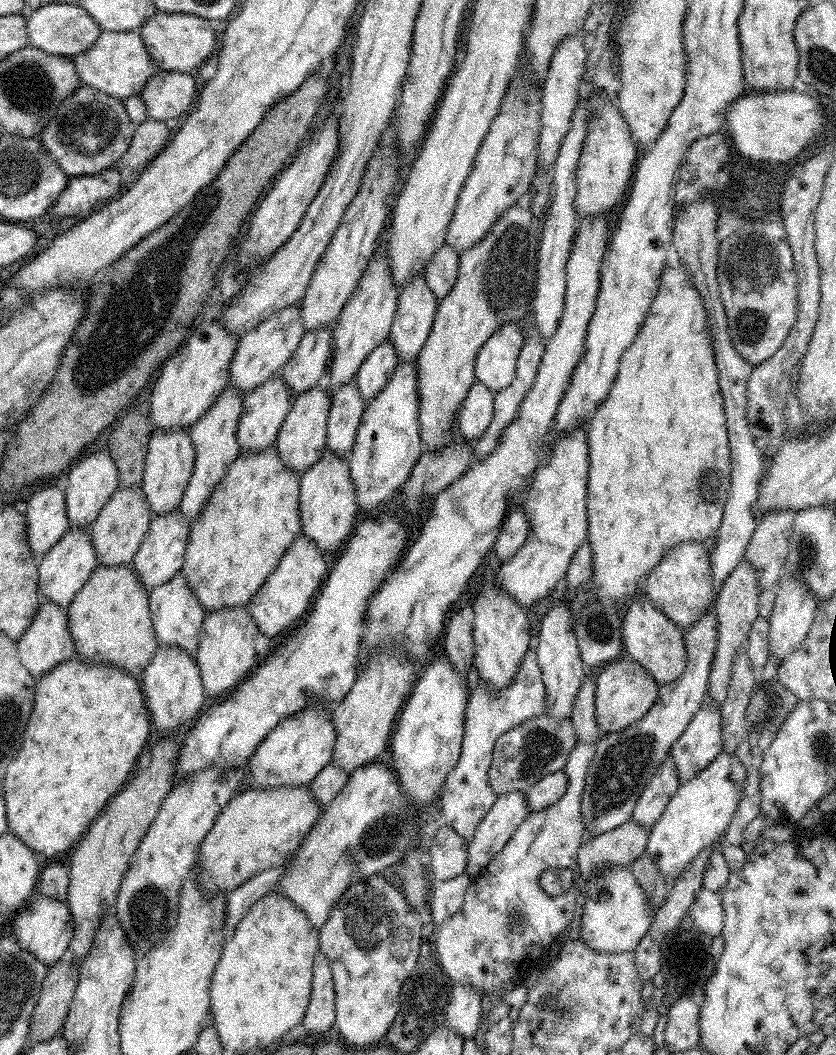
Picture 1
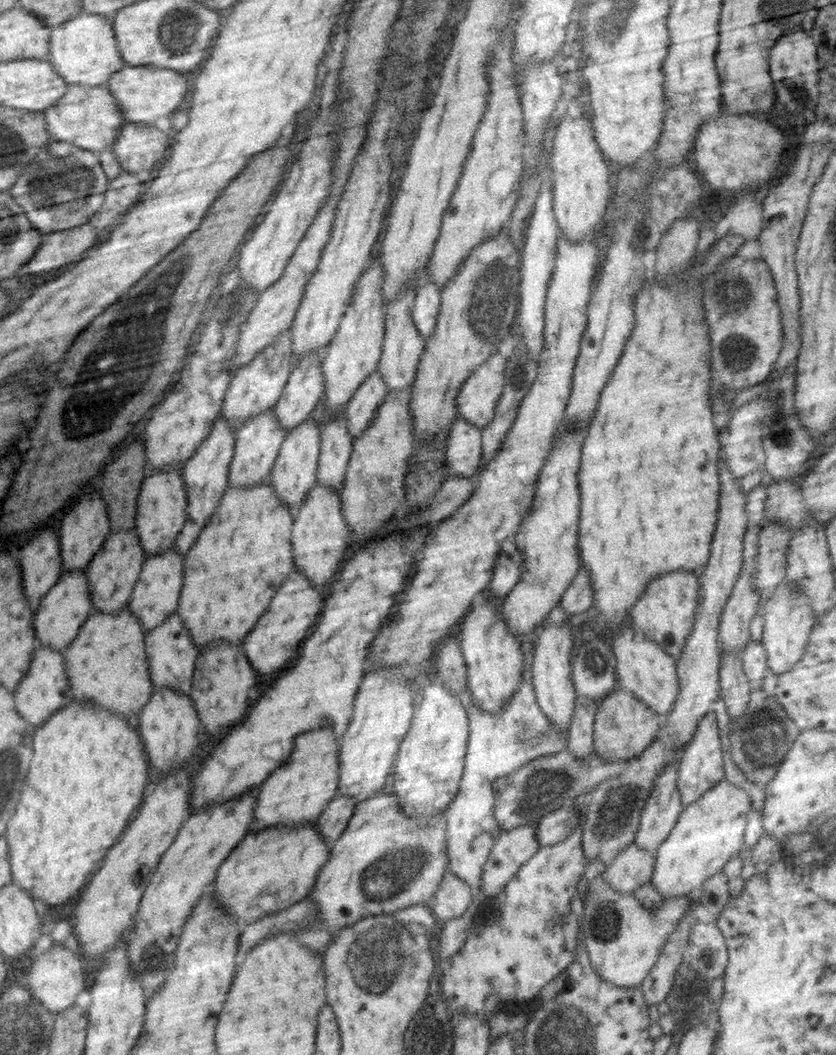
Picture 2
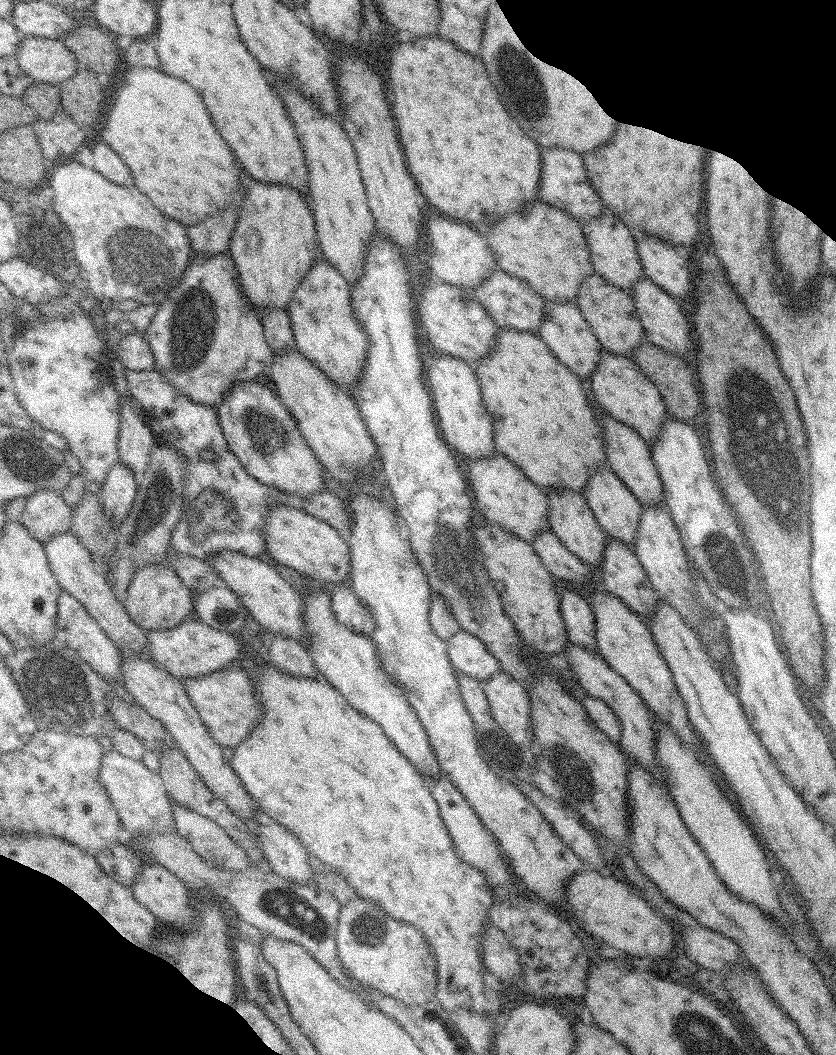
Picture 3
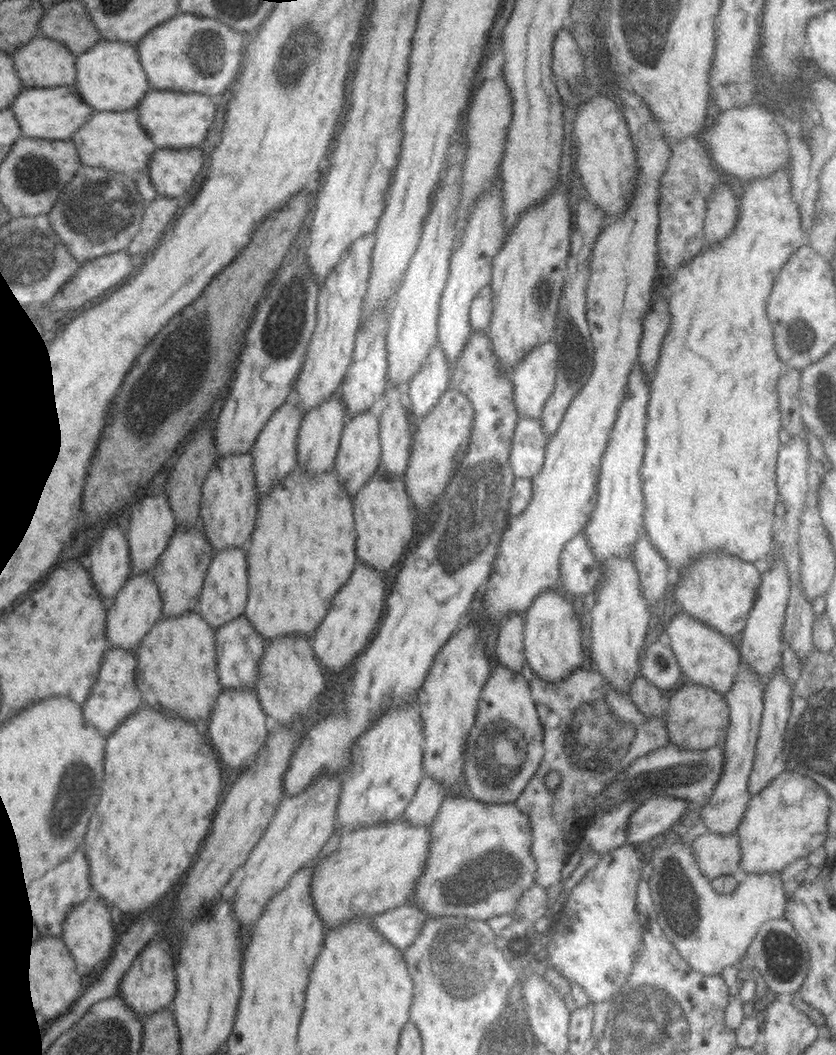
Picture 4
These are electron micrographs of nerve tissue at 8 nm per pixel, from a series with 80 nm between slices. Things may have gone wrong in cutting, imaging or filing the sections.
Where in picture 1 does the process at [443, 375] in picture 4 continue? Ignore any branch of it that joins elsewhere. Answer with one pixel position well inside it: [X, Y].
[374, 375]

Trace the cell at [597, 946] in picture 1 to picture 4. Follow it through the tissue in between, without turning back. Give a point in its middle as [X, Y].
[710, 931]

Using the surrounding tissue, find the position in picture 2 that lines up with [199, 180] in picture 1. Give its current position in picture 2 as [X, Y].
[176, 230]

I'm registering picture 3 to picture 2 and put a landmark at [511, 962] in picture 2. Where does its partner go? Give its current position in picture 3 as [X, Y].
[51, 353]

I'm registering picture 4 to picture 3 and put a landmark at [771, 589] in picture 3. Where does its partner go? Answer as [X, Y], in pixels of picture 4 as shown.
[269, 277]

